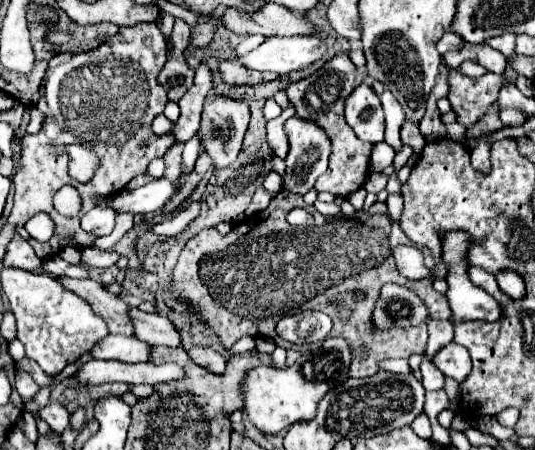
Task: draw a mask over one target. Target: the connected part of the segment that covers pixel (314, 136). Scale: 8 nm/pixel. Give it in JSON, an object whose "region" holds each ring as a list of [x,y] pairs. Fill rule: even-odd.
{"region":[[[291,117],[283,125],[289,141],[289,151],[285,157],[285,175],[281,183],[281,191],[285,193],[295,193],[295,195],[305,195],[307,191],[313,189],[315,179],[327,171],[327,159],[329,159],[329,139],[325,139],[325,133],[309,121]]]}

